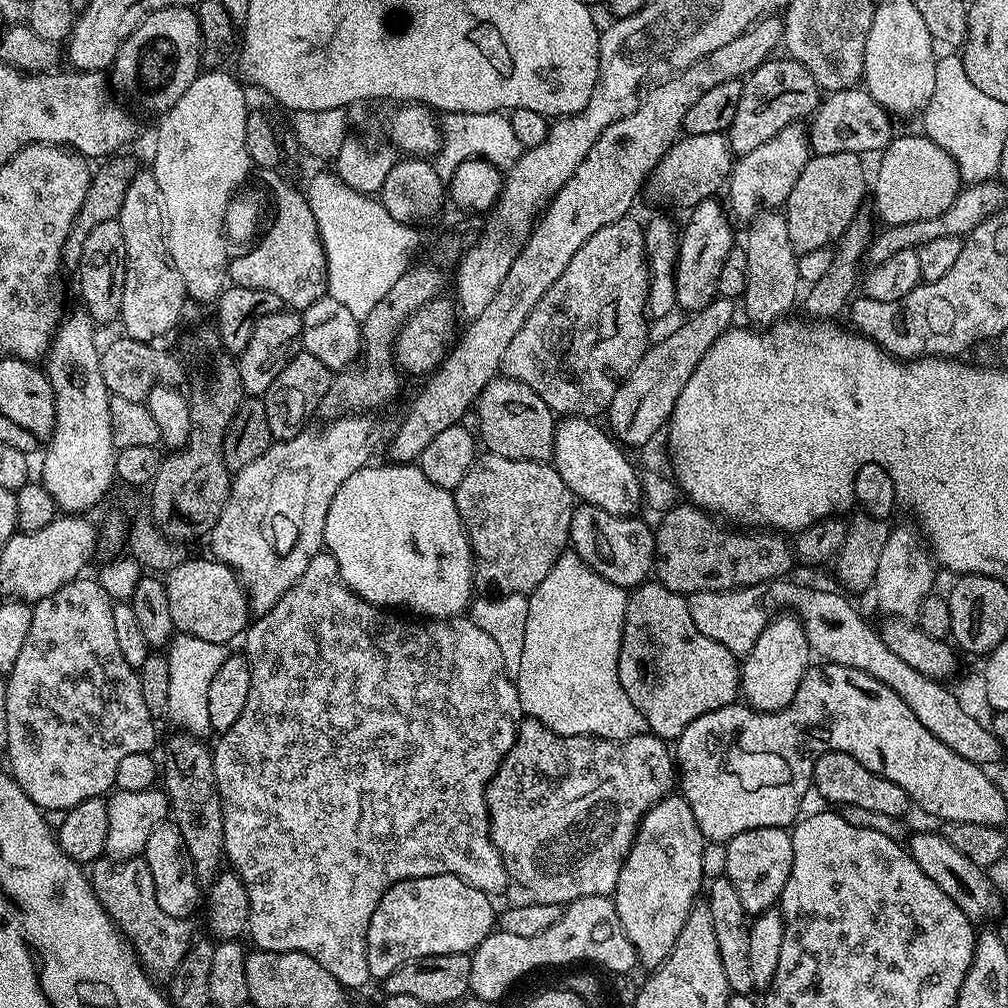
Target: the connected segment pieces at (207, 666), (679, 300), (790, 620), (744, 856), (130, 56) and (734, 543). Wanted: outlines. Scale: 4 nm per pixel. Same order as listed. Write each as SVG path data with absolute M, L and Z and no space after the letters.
M177 633L166 648L170 662L169 693L167 695L167 719L187 735L204 736L211 731L210 716L207 709L207 691L215 671L225 662L229 651L225 645L203 641L193 635Z
M716 198L703 200L691 209L687 213L688 221L685 222L684 228L682 224L682 231L678 236L678 247L676 249L676 308L680 310L685 308L685 313L688 314L702 310L712 300L717 299L718 274L722 274L722 266L726 263L726 254L730 254L730 250L734 246L734 240L732 240L733 221L730 219L725 205L721 201L719 204L718 201L719 199Z
M776 614L769 620L766 630L758 634L754 650L743 657L740 669L740 692L749 709L757 713L780 712L798 694L798 686L810 667L810 649L804 624L795 614Z
M755 828L727 841L726 875L734 882L738 898L749 914L759 914L777 907L790 866L794 862L794 846L788 828Z
M172 4L169 8L151 12L126 38L112 63L110 80L146 111L163 114L186 94L186 86L190 86L201 71L200 31L195 11L191 7Z
M691 502L677 503L659 519L660 525L654 528L654 576L675 592L725 592L731 588L767 584L769 580L787 577L794 565L793 545L789 541L787 544L784 541L787 539L775 530L741 530L721 522Z

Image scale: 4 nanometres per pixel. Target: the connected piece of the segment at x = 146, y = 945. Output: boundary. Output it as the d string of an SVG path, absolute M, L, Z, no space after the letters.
M101 858L91 865L90 879L98 902L102 902L106 914L119 928L120 935L132 945L144 971L153 981L167 982L192 945L194 933L187 919L174 918L158 906L154 878L150 878L150 870L143 859Z

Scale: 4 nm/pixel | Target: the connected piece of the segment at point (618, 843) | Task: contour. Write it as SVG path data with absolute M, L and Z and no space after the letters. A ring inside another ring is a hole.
M524 718L521 719L520 729L516 732L514 746L498 766L484 795L488 807L488 832L492 835L494 846L500 851L509 877L524 886L531 893L531 899L535 903L567 906L583 896L612 896L616 890L618 874L622 870L624 859L628 857L628 851L632 848L641 818L647 814L648 809L673 791L677 780L678 769L674 763L673 753L659 736L641 734L631 736L628 740L603 740L597 736L559 736L546 726L542 726L542 722Z

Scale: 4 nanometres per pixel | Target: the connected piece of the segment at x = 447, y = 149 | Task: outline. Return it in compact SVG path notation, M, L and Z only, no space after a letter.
M465 112L445 113L440 122L441 148L434 157L438 175L446 182L454 170L464 161L482 159L506 172L521 157L523 148L515 137L514 128L508 116L501 112L466 114Z

